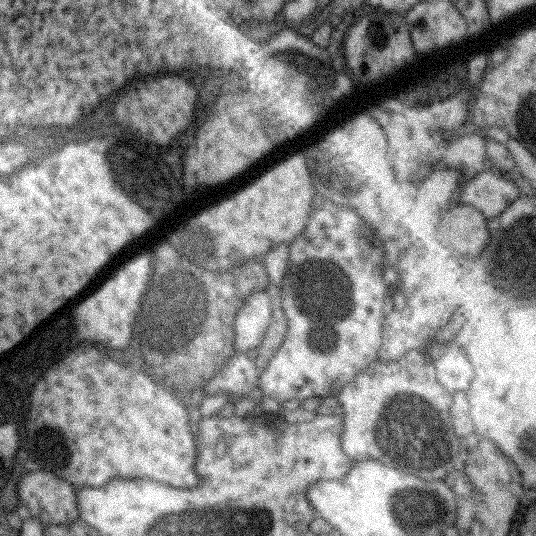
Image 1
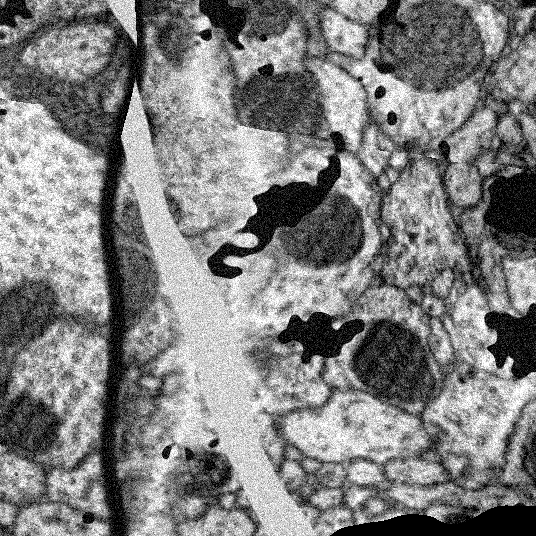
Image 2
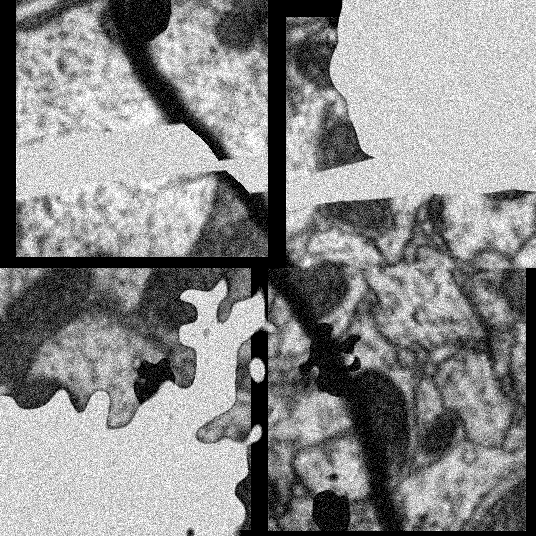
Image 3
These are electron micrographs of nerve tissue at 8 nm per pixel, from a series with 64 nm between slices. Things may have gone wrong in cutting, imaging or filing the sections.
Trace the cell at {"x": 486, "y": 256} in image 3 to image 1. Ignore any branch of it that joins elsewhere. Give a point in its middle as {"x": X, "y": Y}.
{"x": 465, "y": 229}

